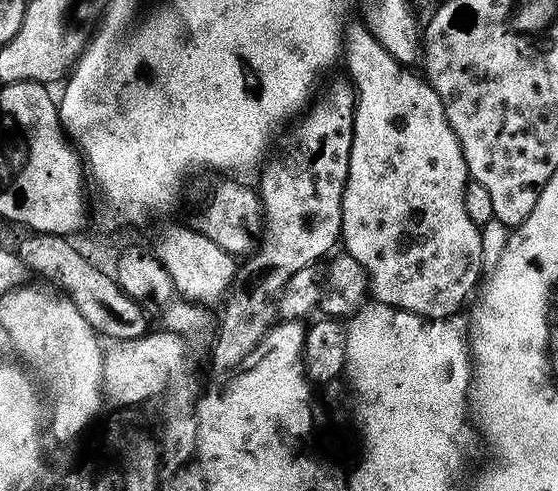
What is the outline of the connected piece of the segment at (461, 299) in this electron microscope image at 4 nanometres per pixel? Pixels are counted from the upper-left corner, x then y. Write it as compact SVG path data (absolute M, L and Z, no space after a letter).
M357 23L344 30L343 49L349 53L349 73L357 95L357 107L353 112L353 138L351 139L351 155L349 156L349 174L343 191L343 207L341 208L341 240L344 252L349 253L369 279L372 298L378 303L395 306L396 309L407 310L419 314L429 320L446 320L456 316L456 313L468 299L477 280L481 277L481 260L486 260L481 242L481 229L471 223L471 215L467 215L465 206L465 186L470 180L469 172L463 159L461 144L457 141L455 131L451 131L451 123L443 111L443 103L439 95L420 72L410 66L401 65L392 57L380 43L369 33L364 24Z

